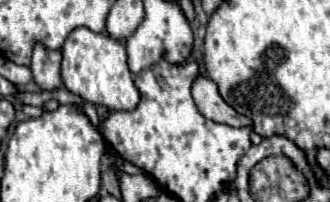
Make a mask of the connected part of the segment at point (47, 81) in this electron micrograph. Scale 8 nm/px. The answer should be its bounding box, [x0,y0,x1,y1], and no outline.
[30,42,62,90]

